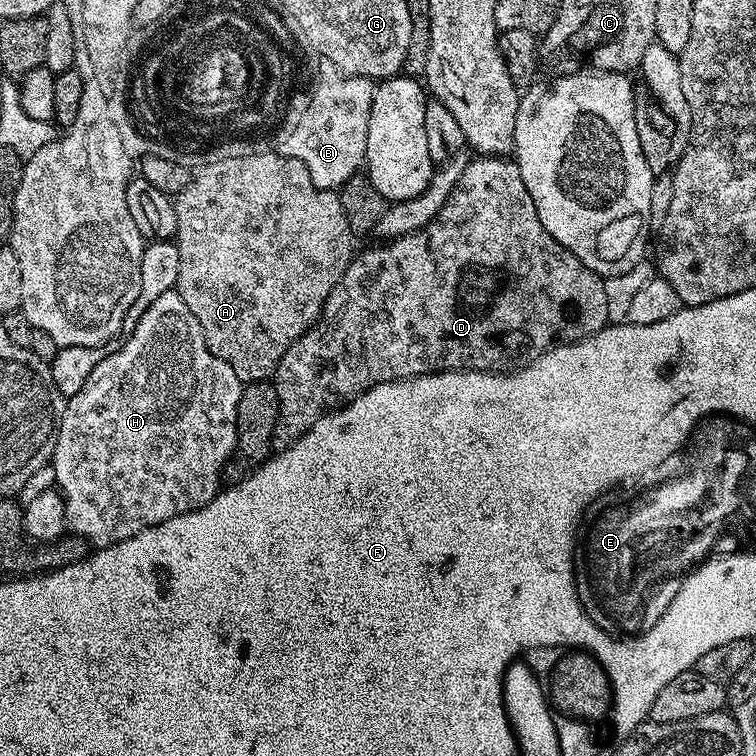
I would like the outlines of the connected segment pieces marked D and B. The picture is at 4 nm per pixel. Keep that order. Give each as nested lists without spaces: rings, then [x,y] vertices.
[[[480,156],[469,159],[466,170],[462,170],[462,178],[458,186],[446,198],[446,206],[438,210],[438,214],[422,230],[409,236],[400,236],[397,240],[384,242],[381,248],[368,248],[365,252],[357,251],[353,255],[350,266],[346,266],[346,274],[342,274],[334,290],[326,298],[324,309],[311,328],[307,328],[292,343],[290,350],[282,354],[274,373],[274,383],[278,394],[278,422],[274,422],[272,435],[273,449],[289,448],[302,434],[314,426],[330,412],[349,404],[375,384],[389,384],[392,380],[411,380],[413,376],[425,376],[431,372],[451,372],[453,370],[471,370],[474,372],[502,372],[515,370],[544,355],[557,344],[571,344],[573,340],[581,340],[592,336],[598,330],[608,327],[608,311],[606,310],[606,290],[604,280],[594,270],[590,270],[566,246],[562,246],[542,226],[538,214],[534,210],[534,198],[530,198],[530,190],[526,190],[526,182],[522,182],[522,170],[515,159],[504,156]]]
[[[339,70],[319,73],[310,106],[302,114],[298,126],[278,149],[281,156],[298,158],[310,170],[310,182],[322,190],[339,189],[351,176],[357,175],[365,163],[366,134],[370,130],[370,106],[374,102],[376,84],[366,76],[345,76]]]

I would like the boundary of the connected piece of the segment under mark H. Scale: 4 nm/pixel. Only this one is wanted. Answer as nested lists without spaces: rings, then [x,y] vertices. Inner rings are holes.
[[[175,290],[162,294],[146,314],[138,322],[134,334],[130,334],[121,343],[117,352],[102,358],[98,366],[86,378],[86,386],[78,390],[78,394],[67,397],[62,422],[56,439],[56,449],[52,452],[51,466],[57,475],[55,487],[64,498],[64,509],[66,510],[66,528],[73,536],[81,536],[87,540],[93,549],[109,548],[111,544],[122,542],[150,526],[158,526],[178,514],[193,512],[195,508],[206,506],[221,491],[220,471],[224,463],[236,452],[236,415],[238,414],[238,402],[241,390],[240,379],[222,358],[210,354],[206,346],[206,338],[202,334],[202,326],[198,326],[198,318],[190,314],[190,306],[182,302]]]

